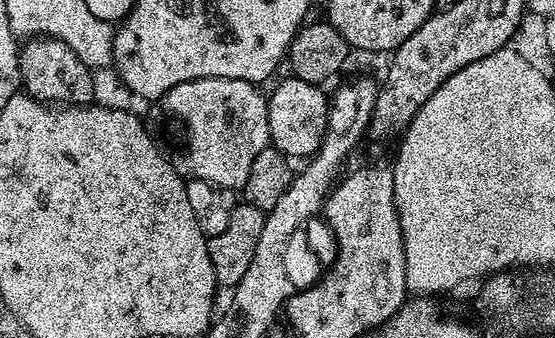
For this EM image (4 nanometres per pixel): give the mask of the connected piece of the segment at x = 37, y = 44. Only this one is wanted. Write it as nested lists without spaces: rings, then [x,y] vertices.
[[[26,39],[19,55],[23,88],[28,95],[50,106],[84,106],[94,103],[94,73],[75,54],[75,50],[71,50],[71,46],[67,46],[62,40]]]

